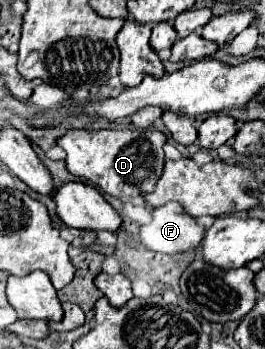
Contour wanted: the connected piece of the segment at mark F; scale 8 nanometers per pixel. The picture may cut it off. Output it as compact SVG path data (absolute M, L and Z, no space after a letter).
M168 202L160 208L152 208L152 220L140 226L140 242L164 254L174 254L182 250L192 250L202 234L204 228L196 224L192 216L188 216L180 204Z

